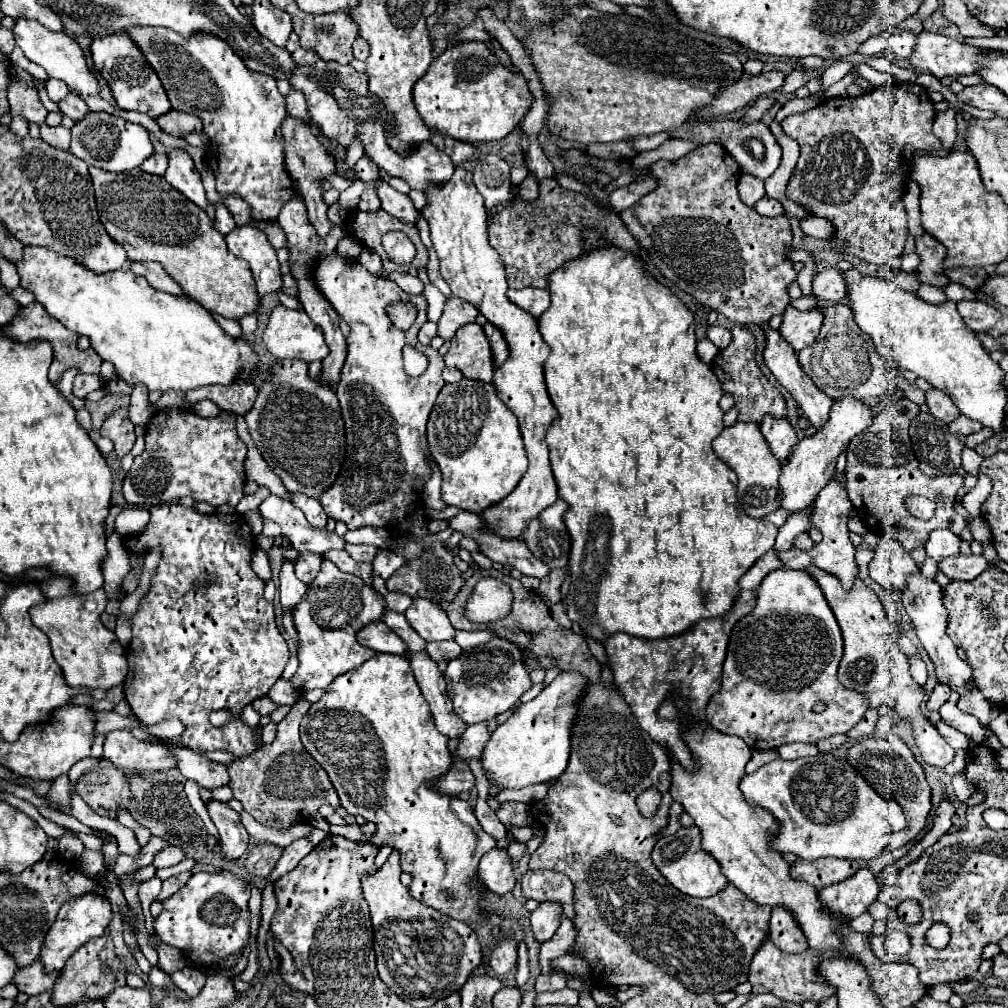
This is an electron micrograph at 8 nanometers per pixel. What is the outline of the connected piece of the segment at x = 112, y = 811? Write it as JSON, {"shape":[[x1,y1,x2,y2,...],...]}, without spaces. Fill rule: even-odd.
{"shape":[[114,765,98,767,84,773,76,785,76,791,92,809,110,819,118,819,118,809,128,809,134,799,128,775]]}

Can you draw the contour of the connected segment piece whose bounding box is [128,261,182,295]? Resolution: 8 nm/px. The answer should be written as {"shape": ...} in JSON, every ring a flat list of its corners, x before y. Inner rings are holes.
{"shape":[[128,261,128,267,132,273,146,277,146,281,166,293,174,293,174,295,182,295,182,287,162,269,160,263,142,263,142,261]]}

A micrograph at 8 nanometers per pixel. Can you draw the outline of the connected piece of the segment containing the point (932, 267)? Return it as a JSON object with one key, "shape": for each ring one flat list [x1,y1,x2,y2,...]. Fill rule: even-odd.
{"shape":[[924,231,916,239,916,253,922,257,922,265,918,267,918,275,922,277,922,281,930,283,934,287,948,285,948,279,944,275,944,267,942,267,946,247],[926,273,932,273,932,277,926,277]]}

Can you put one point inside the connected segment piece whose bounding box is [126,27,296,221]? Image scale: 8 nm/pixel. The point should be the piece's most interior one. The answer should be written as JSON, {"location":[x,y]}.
{"location":[242,111]}

